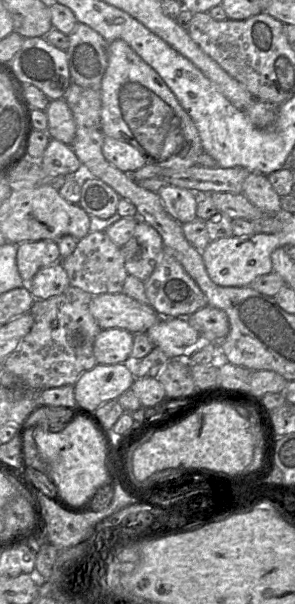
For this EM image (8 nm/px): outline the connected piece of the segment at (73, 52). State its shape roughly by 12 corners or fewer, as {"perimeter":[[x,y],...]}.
{"perimeter":[[77,22],[65,50],[71,83],[100,88],[108,42]]}

